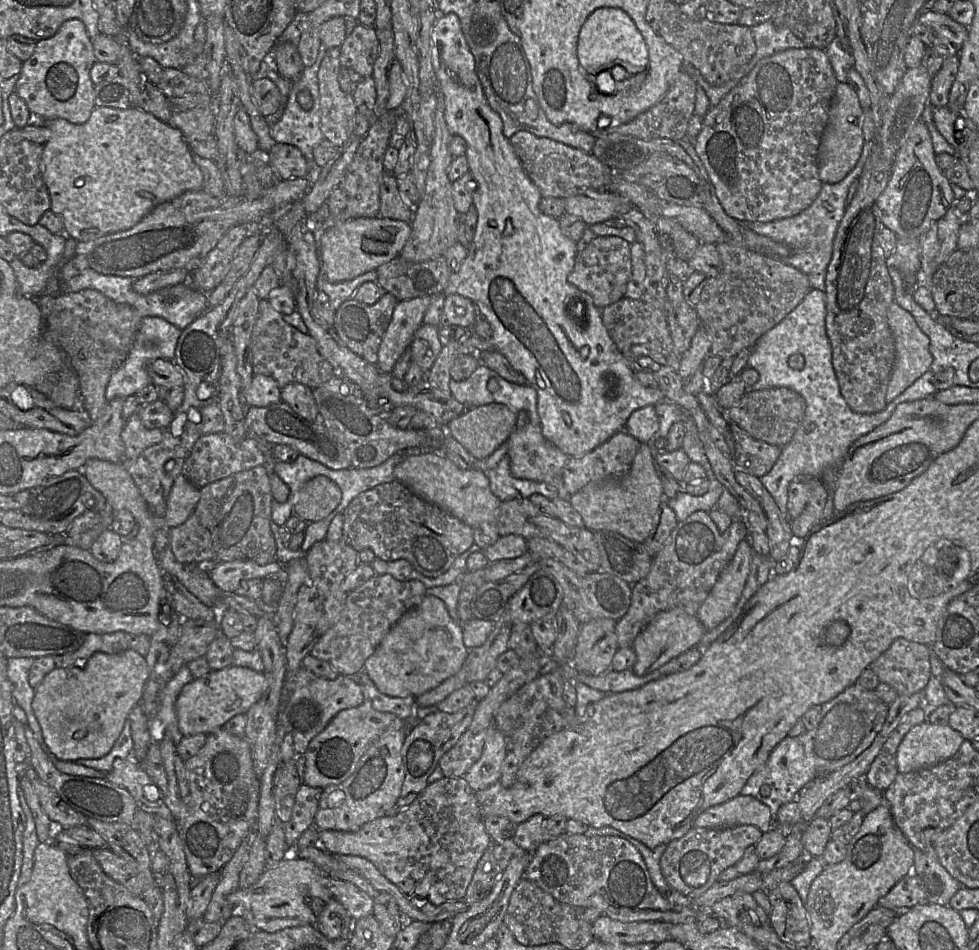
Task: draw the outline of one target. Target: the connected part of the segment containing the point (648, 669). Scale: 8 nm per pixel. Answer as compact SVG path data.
M676 607L659 612L634 640L632 647L637 658L631 670L638 676L654 672L671 659L698 646L706 632L696 615L689 615L682 608Z

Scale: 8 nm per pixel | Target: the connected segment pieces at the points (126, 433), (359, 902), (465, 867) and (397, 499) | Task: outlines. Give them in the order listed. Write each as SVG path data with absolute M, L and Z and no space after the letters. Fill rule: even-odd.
M137 413L126 419L121 432L126 459L137 458L146 448L160 443L165 437L166 430L166 428L147 428Z
M329 877L328 890L341 903L354 920L373 915L374 898L356 885Z
M443 777L429 784L404 810L364 824L358 831L319 831L320 845L333 855L354 855L368 859L400 891L409 897L427 899L434 905L464 900L478 863L493 843L485 829L475 792L464 777Z
M397 480L377 485L359 494L342 514L345 541L357 552L371 549L377 558L384 561L405 559L426 577L434 578L444 574L455 559L474 544L471 526L436 505L421 499Z

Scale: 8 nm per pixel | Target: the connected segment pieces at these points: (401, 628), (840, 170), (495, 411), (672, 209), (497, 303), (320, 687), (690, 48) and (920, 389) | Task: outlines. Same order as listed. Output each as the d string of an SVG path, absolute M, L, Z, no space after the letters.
M426 595L419 605L407 611L385 635L375 652L367 658L363 671L377 689L387 696L418 697L455 675L462 668L468 653L469 649L463 642L462 624L450 616L441 599Z
M838 82L819 146L819 178L822 183L837 183L854 168L865 143L862 125L863 110L856 92L847 82Z
M492 403L492 404L486 404L486 405L482 405L482 406L478 406L478 407L473 407L473 408L467 408L467 410L463 414L457 416L447 426L441 426L441 427L445 427L446 432L448 434L450 434L455 440L457 440L467 451L469 451L469 453L475 459L484 459L484 458L487 458L488 456L490 456L504 442L508 441L509 437L515 430L517 416L518 416L518 413L511 410L508 406L506 406L504 404L500 404L500 403Z
M662 203L661 216L677 220L701 243L719 244L728 240L725 232L704 207Z
M448 13L440 15L435 22L431 32L431 60L439 90L444 97L445 122L453 136L460 136L467 142L467 151L465 155L468 160L469 171L476 181L476 189L473 194L473 206L478 214L475 235L468 248L467 256L462 263L460 270L456 273L452 272L447 286L442 293L445 296L459 294L473 301L480 316L484 317L493 328L493 335L490 339L482 338L473 332L468 333L464 339L459 341L461 344L461 353L477 354L490 350L502 353L512 367L524 375L527 380L526 385L532 386L537 392L537 413L540 417L543 436L568 456L582 456L603 444L619 431L624 430L630 415L634 411L648 405L655 406L659 402L666 400L665 396L659 388L646 388L637 380L635 375L636 372L628 364L625 356L617 348L610 337L607 328L603 324L601 311L598 307L594 307L592 297L588 293L581 291L576 286L569 283L568 276L573 270L575 258L578 253L576 242L562 233L558 218L548 216L540 211L539 202L542 199L542 196L538 188L524 171L522 164L510 143L510 139L504 136L503 122L500 115L495 112L487 102L481 82L476 74L474 56L470 51L470 47L461 28L460 20L456 14Z
M301 667L299 670L297 670L295 673L293 673L293 690L291 691L290 696L288 699L282 704L282 697L281 697L281 706L280 706L280 711L279 711L279 724L280 726L283 726L285 729L285 733L289 733L293 737L293 748L297 756L302 756L305 754L306 750L308 749L309 743L313 738L315 738L318 734L320 734L330 723L330 721L342 710L348 709L348 708L354 708L358 707L364 702L364 695L362 692L362 688L359 683L357 683L354 679L353 676L344 676L344 675L339 675L335 680L328 680L324 677L318 676L308 670L305 667Z
M667 1L658 31L659 35L690 63L712 86L722 86L731 80L735 72L747 64L756 52L755 40L748 26L722 24L707 19L695 21L680 10L680 5Z
M811 289L803 300L777 325L763 334L752 348L747 367L759 373L758 381L748 391L786 387L800 394L806 402L804 418L781 455L760 481L771 494L781 512L787 512L788 488L795 479L818 477L828 487L829 494L822 522L834 515L833 490L838 473L851 445L863 435L885 423L895 408L904 402L933 397L937 391L929 370L902 394L888 403L884 410L873 414L856 413L841 394L832 364L832 348L826 333L826 295Z

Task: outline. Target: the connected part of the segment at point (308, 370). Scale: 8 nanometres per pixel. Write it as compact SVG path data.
M261 299L259 304L251 346L254 373L272 377L280 388L298 382L315 389L335 376L333 366L319 353L314 338L288 324L269 300Z

